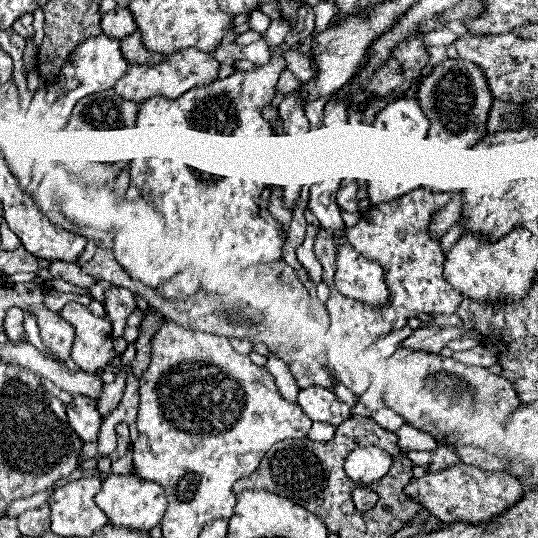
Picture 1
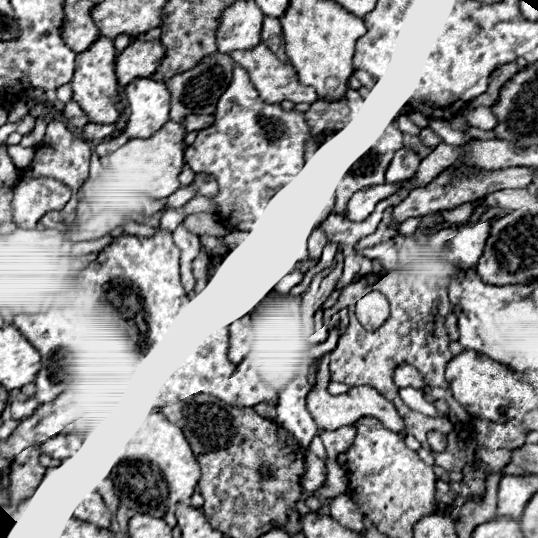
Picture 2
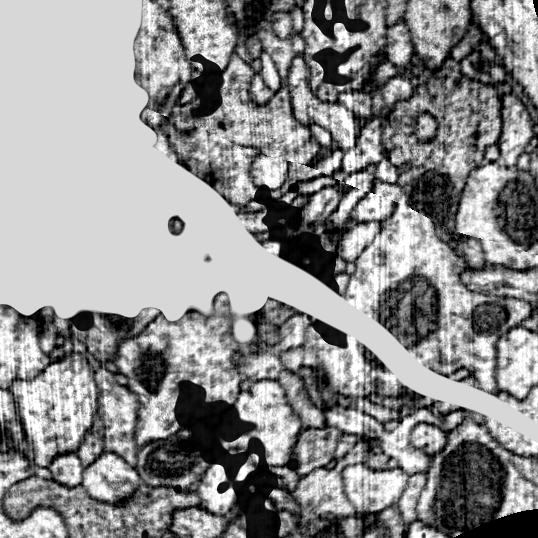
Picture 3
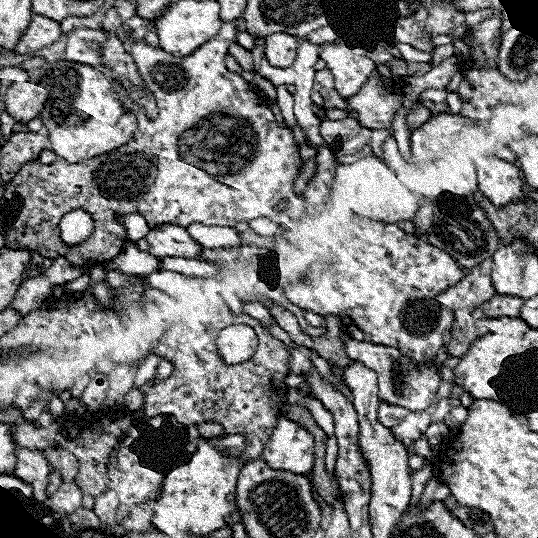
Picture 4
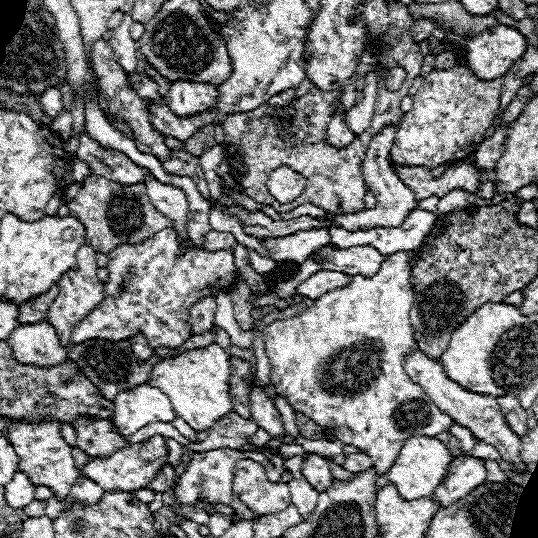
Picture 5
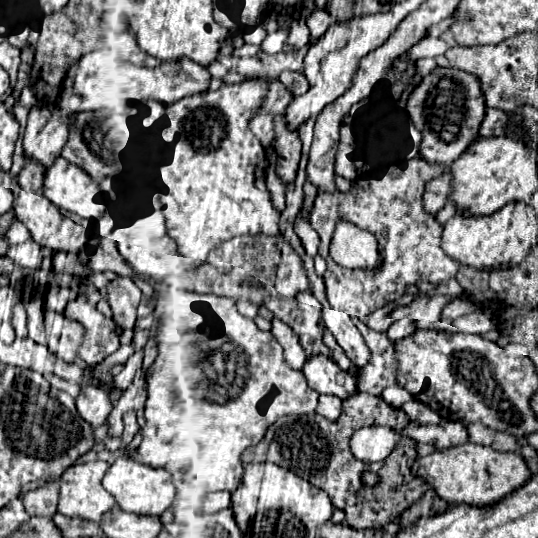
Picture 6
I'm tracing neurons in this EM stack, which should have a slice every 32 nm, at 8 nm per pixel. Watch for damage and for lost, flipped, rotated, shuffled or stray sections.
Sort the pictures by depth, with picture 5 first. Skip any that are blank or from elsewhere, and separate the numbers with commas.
5, 2, 3, 4, 6, 1

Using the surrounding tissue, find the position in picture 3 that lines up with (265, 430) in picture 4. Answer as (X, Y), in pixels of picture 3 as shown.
(178, 144)

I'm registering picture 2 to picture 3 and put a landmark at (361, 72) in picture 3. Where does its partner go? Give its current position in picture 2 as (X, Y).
(352, 465)

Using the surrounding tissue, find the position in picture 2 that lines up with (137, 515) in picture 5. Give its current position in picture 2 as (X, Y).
(47, 77)

